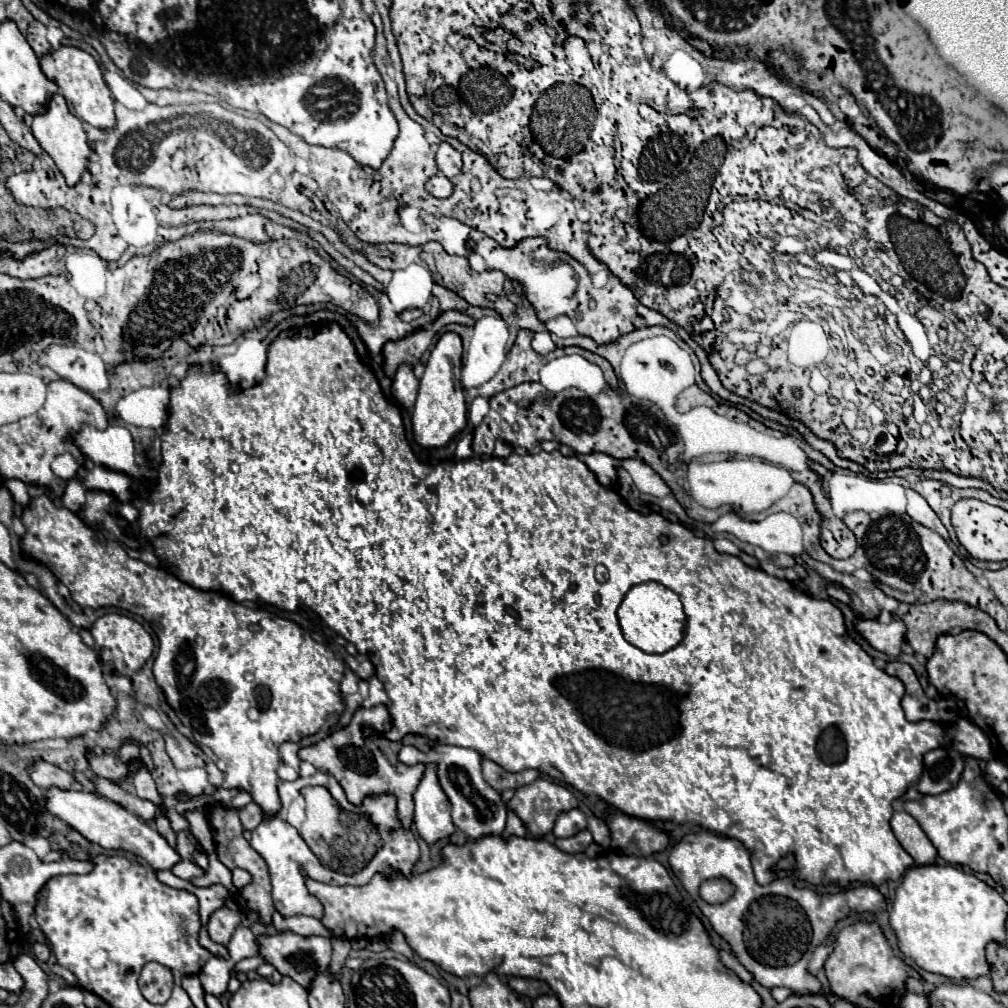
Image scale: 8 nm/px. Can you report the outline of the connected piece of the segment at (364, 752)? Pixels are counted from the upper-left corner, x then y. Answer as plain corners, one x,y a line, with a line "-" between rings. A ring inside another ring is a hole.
375,706
375,708
359,708
353,714
353,720
347,728
327,736
325,740
317,742
315,746
303,748
299,752
299,758
305,762
311,762
315,768
329,772
329,764
333,766
345,766
345,770
335,770
329,772
333,776
339,778
341,788
347,794
347,800
355,806
361,806
365,798
369,796
381,796
381,794
393,794
397,798
397,818
401,822
401,828
411,828
413,824
413,792
417,790
423,772
425,772
425,764
415,764
415,766
407,766
401,764
397,758
397,752
401,750
401,746
411,744
415,746
419,752
427,752
433,742
425,740
423,736
405,736
401,742
389,742
385,740
381,734
385,734
391,728
391,718
385,706
-
363,728
373,730
371,736
363,736
-
337,746
337,748
333,748

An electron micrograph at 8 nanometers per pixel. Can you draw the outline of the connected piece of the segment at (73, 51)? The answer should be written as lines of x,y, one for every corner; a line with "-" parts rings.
61,46
59,50
41,58
41,68
43,68
45,76
59,86
59,94
67,100
69,110
79,120
83,120
95,128
101,128
101,130
109,130
115,126
111,90
107,88
101,68
91,54
87,54
79,48
73,48
73,46

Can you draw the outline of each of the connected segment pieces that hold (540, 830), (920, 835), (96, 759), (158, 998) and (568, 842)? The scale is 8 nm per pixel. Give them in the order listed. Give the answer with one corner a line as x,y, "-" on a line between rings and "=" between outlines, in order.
539,778
517,788
507,808
521,818
533,838
543,838
553,830
555,818
561,812
577,808
577,800
565,786
=
895,812
891,818
891,828
901,846
913,856
915,864
935,864
937,848
907,812
=
87,754
87,758
89,758
89,764
91,764
91,770
101,778
107,778
115,784
121,784
129,776
129,768
119,758
111,756
111,754
103,754
103,756
=
145,964
141,976
139,976
139,988
141,994
151,1000
153,1004
165,1004
173,990
173,976
169,968
163,968
161,964
=
583,830
583,832
579,832
579,834
571,836
571,838
563,838
563,840
557,838
557,840
555,840
555,846
557,846
559,850
563,850
563,852
579,854
579,852
583,852
591,842
593,842
591,832
589,832
589,830

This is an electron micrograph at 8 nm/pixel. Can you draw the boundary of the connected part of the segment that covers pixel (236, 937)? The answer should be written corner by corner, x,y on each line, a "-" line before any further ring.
239,926
229,942
229,954
231,954
231,962
239,962
241,958
249,958
249,956
257,956
257,944
255,944
255,936
249,928
245,926

